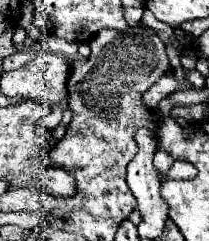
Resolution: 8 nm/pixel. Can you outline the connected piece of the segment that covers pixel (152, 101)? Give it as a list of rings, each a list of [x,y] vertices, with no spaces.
[[[172,74],[168,76],[162,76],[144,96],[142,96],[142,102],[148,106],[148,108],[156,108],[158,102],[162,98],[166,98],[168,94],[176,92],[176,90],[184,90],[184,88],[192,88],[192,84],[186,80],[186,82],[178,82]]]

